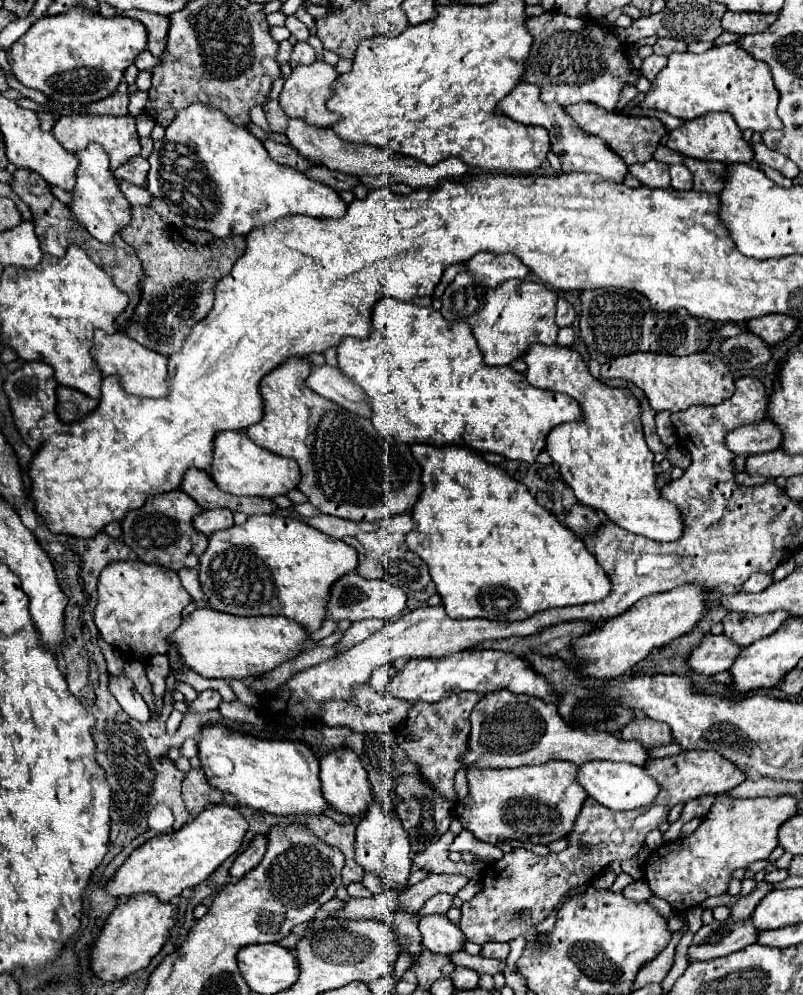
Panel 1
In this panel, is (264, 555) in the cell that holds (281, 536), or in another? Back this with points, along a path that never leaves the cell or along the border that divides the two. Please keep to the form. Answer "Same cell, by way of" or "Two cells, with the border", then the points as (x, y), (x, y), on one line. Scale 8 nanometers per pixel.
Same cell, by way of (284, 541)

